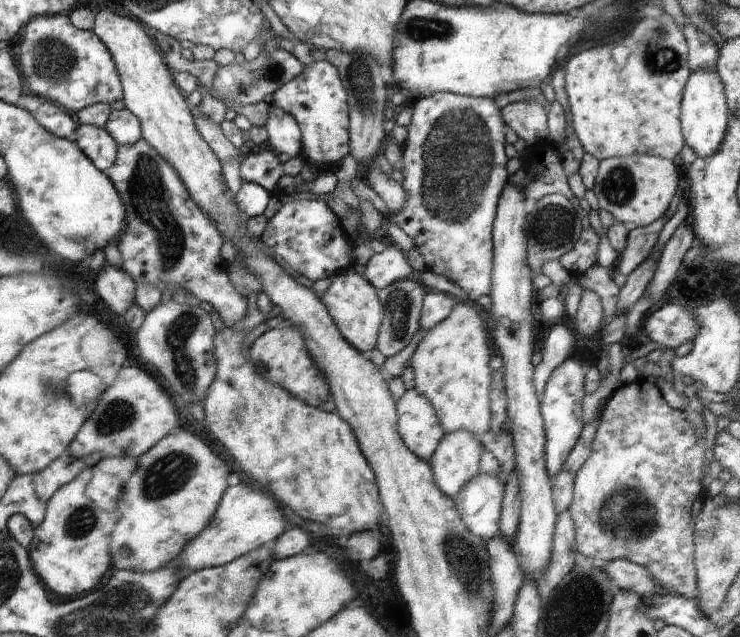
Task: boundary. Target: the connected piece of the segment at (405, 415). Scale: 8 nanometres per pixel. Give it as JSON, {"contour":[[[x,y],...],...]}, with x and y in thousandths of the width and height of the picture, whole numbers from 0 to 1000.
{"contour":[[[562,609],[547,612],[535,633],[536,673],[547,699],[577,727],[601,678],[584,634]]]}

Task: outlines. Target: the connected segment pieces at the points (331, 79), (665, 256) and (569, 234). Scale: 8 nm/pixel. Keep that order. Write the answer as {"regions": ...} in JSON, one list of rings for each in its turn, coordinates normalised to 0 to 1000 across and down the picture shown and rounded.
{"regions":[[[[430,88],[419,104],[411,102],[408,116],[372,141],[365,163],[373,163],[392,177],[403,193],[408,214],[408,239],[404,246],[411,261],[427,264],[432,275],[454,270],[462,251],[472,245],[472,170],[468,140],[457,108]]],[[[930,342],[908,367],[888,408],[888,421],[873,454],[873,462],[878,468],[884,468],[886,474],[895,468],[895,463],[900,458],[900,452],[914,436],[924,399],[941,380],[938,361],[935,361],[935,352]]],[[[754,303],[738,306],[722,320],[720,330],[711,338],[711,383],[714,418],[722,432],[732,424],[742,408],[754,408],[768,392],[776,389],[786,364],[782,328],[765,308]]]]}

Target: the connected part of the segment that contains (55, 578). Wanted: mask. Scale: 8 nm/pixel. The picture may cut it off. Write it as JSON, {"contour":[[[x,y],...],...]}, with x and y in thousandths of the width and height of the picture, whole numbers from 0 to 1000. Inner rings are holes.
{"contour":[[[178,716],[136,719],[127,732],[114,735],[100,754],[73,772],[62,794],[62,813],[54,826],[49,826],[49,841],[36,860],[41,882],[57,920],[84,936],[105,936],[136,918],[138,904],[151,887],[146,851],[157,819],[162,816],[162,807],[132,797],[116,779],[116,761],[130,738],[141,738],[143,744],[169,757],[181,744],[186,724],[188,719]]]}

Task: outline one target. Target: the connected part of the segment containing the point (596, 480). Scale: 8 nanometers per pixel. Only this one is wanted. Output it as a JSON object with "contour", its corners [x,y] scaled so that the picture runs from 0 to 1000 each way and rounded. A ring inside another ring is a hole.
{"contour":[[[861,595],[850,603],[839,603],[820,625],[811,647],[809,667],[800,692],[797,716],[788,730],[777,741],[776,776],[769,794],[773,816],[776,816],[777,848],[781,868],[791,876],[800,876],[808,884],[818,885],[828,879],[847,879],[869,889],[878,898],[881,907],[897,923],[899,931],[919,934],[924,939],[939,940],[943,936],[942,901],[938,889],[938,852],[939,852],[939,816],[945,808],[954,777],[949,765],[949,752],[955,733],[951,728],[954,694],[953,688],[941,688],[939,669],[924,653],[924,645],[911,642],[896,626],[889,606],[876,597]]]}

